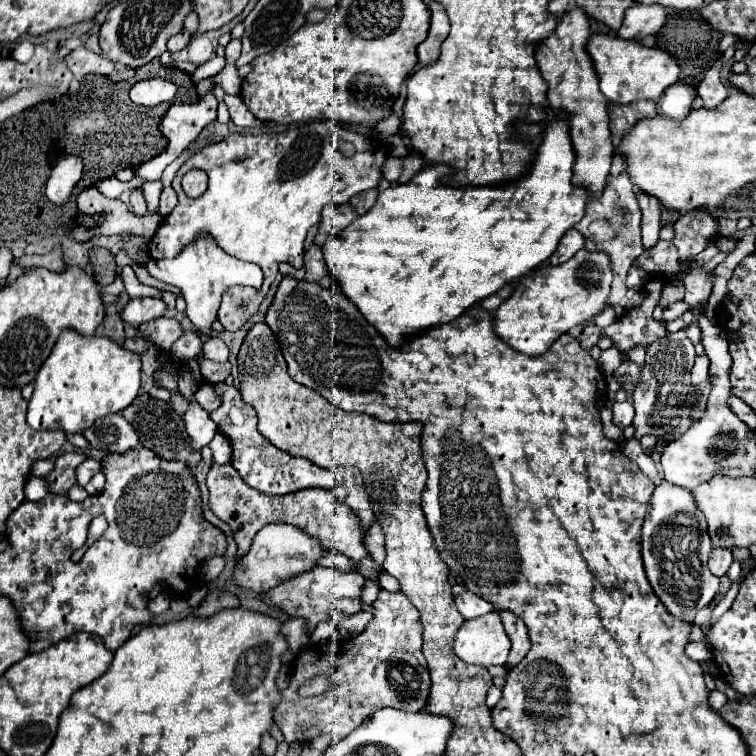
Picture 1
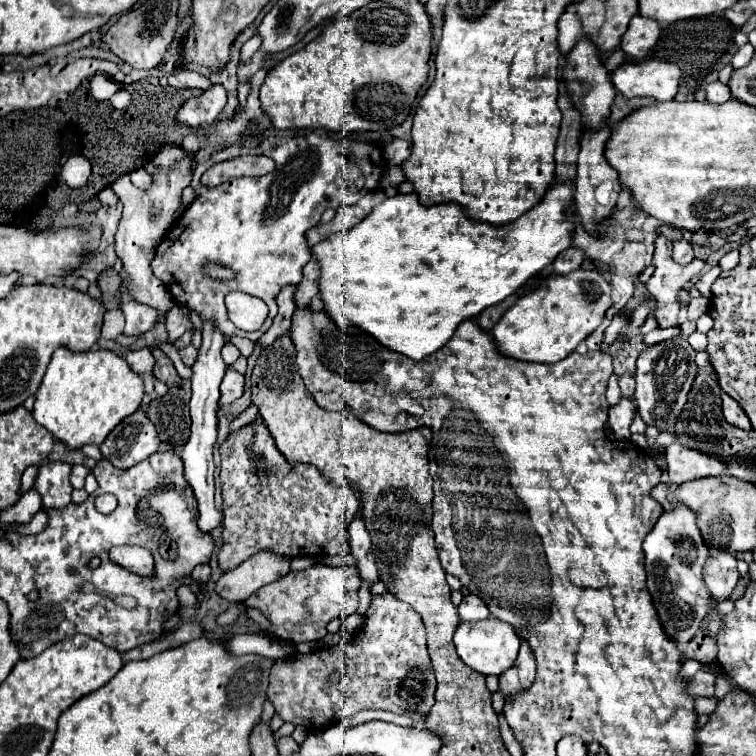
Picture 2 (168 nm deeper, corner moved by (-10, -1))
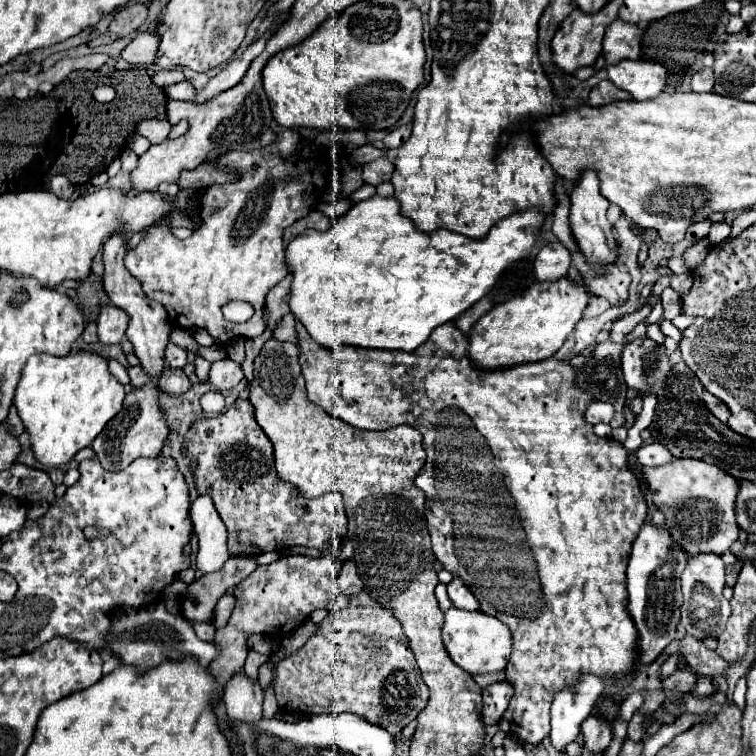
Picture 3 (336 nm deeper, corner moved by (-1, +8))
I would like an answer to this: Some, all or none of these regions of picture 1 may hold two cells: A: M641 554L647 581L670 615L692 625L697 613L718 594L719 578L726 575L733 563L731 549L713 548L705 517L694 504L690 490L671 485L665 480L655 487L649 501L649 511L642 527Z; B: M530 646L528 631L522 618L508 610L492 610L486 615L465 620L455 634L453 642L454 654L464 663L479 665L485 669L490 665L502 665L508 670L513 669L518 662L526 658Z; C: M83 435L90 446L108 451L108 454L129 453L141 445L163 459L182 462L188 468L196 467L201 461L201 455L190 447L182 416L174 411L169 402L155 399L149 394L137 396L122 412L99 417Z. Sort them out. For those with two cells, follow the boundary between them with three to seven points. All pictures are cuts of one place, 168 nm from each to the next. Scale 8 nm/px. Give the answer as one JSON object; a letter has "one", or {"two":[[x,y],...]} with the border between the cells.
{"A":{"two":[[713,548],[709,552],[706,567],[719,577]]},"B":{"two":[[499,612],[503,629],[510,641],[510,649],[505,660],[505,666]]},"C":{"two":[[122,412],[121,414],[137,433],[140,444]]}}

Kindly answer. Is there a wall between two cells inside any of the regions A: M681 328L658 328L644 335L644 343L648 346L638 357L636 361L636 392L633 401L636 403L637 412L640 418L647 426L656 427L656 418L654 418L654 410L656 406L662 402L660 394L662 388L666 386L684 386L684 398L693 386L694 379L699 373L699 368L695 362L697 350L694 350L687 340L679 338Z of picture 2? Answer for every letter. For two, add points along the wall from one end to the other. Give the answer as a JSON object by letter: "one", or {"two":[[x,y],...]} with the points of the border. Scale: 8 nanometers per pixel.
{"A":{"two":[[677,337],[663,339],[648,347]]}}

